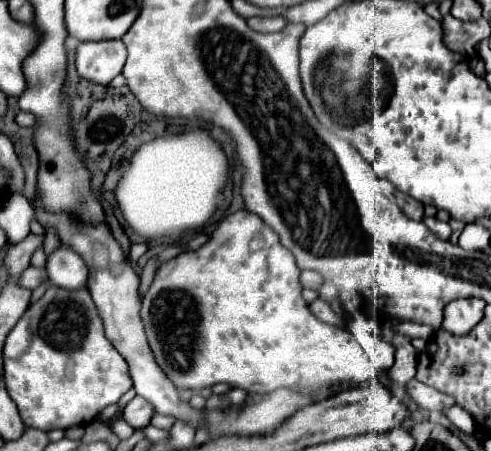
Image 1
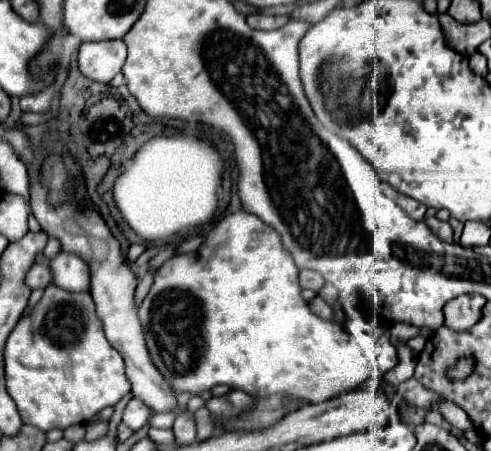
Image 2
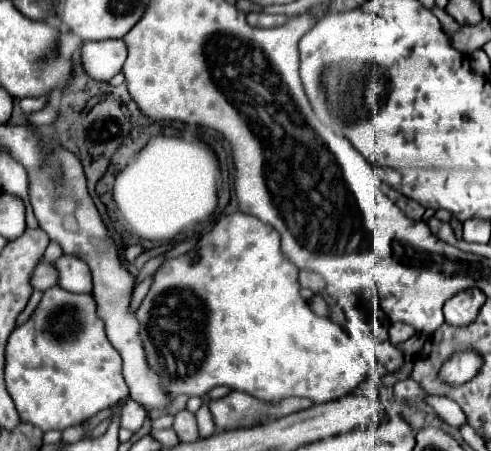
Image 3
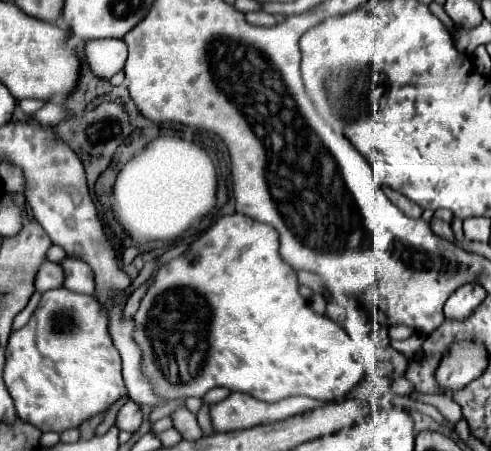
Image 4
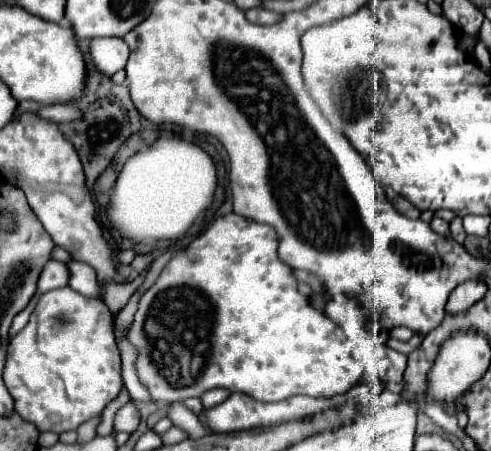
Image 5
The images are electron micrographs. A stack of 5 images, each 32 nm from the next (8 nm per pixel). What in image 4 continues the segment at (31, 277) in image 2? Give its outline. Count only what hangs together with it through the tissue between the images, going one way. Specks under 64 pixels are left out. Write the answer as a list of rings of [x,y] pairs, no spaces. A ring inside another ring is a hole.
[[[44,262],[36,276],[36,290],[46,292],[58,286],[64,286],[64,268],[58,262]]]

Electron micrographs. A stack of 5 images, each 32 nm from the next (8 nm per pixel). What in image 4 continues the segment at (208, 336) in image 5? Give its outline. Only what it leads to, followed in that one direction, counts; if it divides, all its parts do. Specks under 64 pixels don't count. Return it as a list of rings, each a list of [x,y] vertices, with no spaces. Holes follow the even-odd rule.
[[[230,214],[230,216],[222,216],[218,218],[196,242],[190,244],[190,248],[182,254],[172,258],[168,264],[164,264],[158,274],[154,284],[148,288],[146,296],[140,302],[138,312],[134,314],[134,322],[136,322],[136,332],[134,332],[134,340],[136,344],[140,344],[142,350],[142,368],[144,368],[144,378],[152,380],[154,392],[162,402],[170,402],[172,398],[188,398],[188,396],[198,396],[202,398],[208,390],[216,388],[216,386],[224,386],[230,388],[232,392],[244,392],[250,394],[258,400],[264,402],[278,402],[282,398],[288,396],[310,396],[316,400],[334,400],[334,398],[342,398],[346,396],[360,380],[362,380],[362,362],[356,356],[356,348],[352,344],[352,340],[346,336],[346,332],[332,322],[330,318],[316,314],[306,298],[298,292],[298,280],[296,280],[296,272],[292,266],[288,266],[280,254],[278,254],[278,232],[268,226],[268,224],[260,224],[248,216],[242,214]]]

